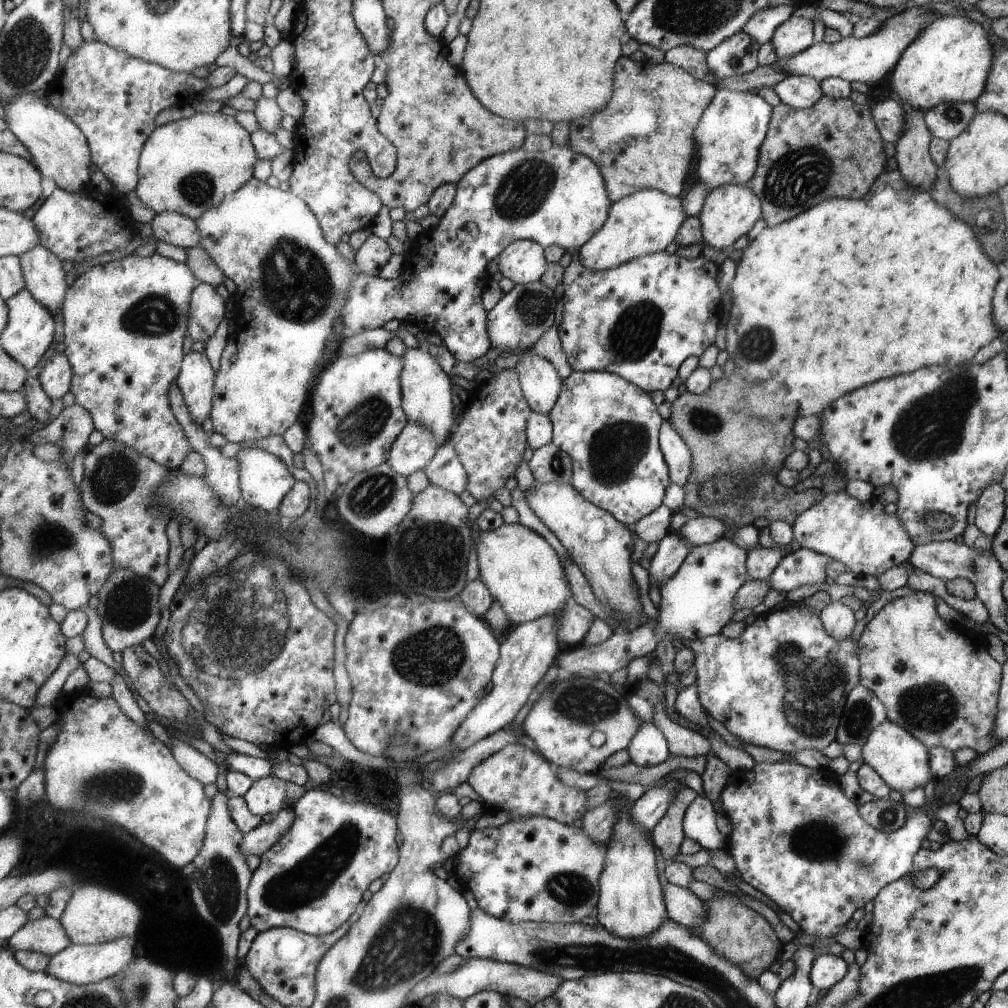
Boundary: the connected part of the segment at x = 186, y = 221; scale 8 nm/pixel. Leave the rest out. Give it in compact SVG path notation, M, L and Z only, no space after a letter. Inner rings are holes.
M177 212L156 213L149 223L156 241L187 249L200 247L203 240L198 222Z

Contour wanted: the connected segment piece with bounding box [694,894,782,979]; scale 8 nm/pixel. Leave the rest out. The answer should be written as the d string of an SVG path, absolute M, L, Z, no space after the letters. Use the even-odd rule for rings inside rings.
M724 894L722 898L714 898L709 902L709 919L702 922L700 928L694 931L706 940L720 956L726 956L738 964L744 973L754 979L770 968L770 964L778 958L782 950L782 942L778 940L774 928L764 918L763 913L748 908L732 894Z

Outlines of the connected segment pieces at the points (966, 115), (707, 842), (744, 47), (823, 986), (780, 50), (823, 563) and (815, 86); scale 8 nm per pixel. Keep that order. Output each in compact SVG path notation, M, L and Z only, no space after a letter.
M943 102L926 112L926 121L934 138L951 141L967 130L976 111L972 102Z
M698 794L692 804L687 806L683 818L685 836L695 840L708 851L727 848L728 839L716 826L717 812L712 801Z
M745 31L736 33L707 52L709 70L718 78L744 75L759 66L761 44Z
M824 954L812 964L810 980L814 989L826 990L835 986L848 972L848 964L841 956Z
M793 16L782 22L772 36L772 44L777 58L788 60L790 56L799 55L812 46L814 40L814 22Z
M806 547L791 551L782 557L780 564L767 578L768 586L789 591L802 585L826 582L830 556Z
M789 75L773 86L773 89L783 104L796 110L814 106L823 95L820 82L806 75Z

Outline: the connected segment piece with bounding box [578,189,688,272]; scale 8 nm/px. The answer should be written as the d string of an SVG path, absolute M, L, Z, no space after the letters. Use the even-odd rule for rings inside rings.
M660 189L639 190L612 204L607 222L578 249L578 256L584 268L596 272L619 267L636 257L664 251L675 240L687 218L683 200L678 196L670 196Z

